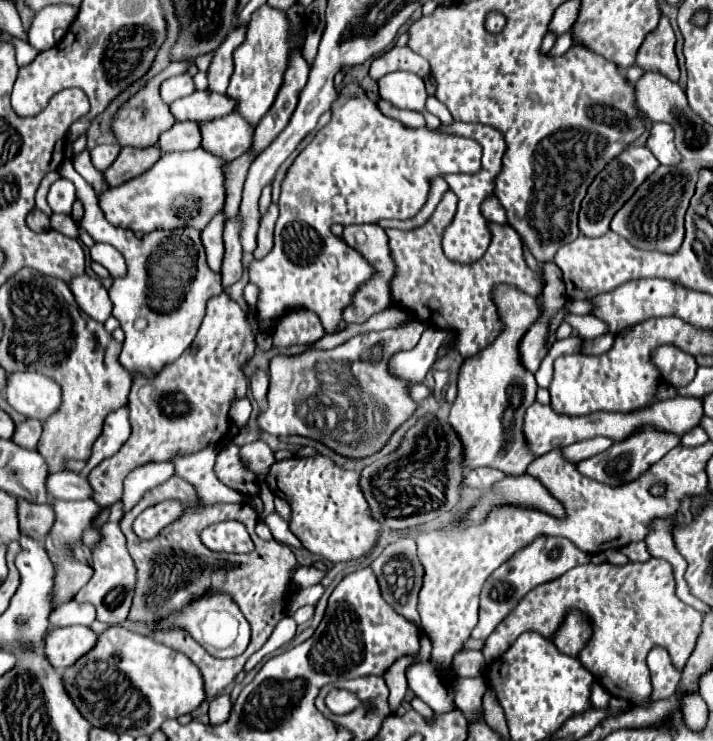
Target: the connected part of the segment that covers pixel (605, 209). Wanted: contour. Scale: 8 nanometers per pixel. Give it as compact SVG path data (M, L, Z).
M630 147L624 153L620 153L620 157L614 157L592 181L592 185L588 187L588 193L582 201L580 213L578 213L578 225L580 231L586 237L600 237L604 233L610 231L610 221L614 217L614 213L634 195L634 191L640 187L640 183L644 183L644 179L656 171L658 167L658 159L652 155L652 151L648 147Z

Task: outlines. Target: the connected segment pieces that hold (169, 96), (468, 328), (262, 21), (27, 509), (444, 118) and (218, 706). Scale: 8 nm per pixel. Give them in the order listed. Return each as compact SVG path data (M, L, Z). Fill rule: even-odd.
M186 73L170 77L160 85L160 97L168 105L174 103L180 97L186 97L186 95L192 95L192 93L194 93L194 83L192 83L192 77L186 75Z
M446 191L442 201L438 203L436 211L432 213L432 217L410 231L400 231L400 229L386 229L388 233L388 243L390 243L390 253L394 259L394 277L390 281L390 305L388 307L398 307L402 305L402 309L410 311L420 323L424 323L426 327L440 327L444 331L454 331L460 337L460 345L456 347L458 353L462 357L472 357L476 355L480 349L484 349L488 343L492 343L492 339L496 339L496 335L500 333L502 325L500 325L500 317L496 311L496 305L490 299L490 291L496 283L510 283L516 285L518 289L530 293L530 295L540 295L542 289L546 287L546 277L544 271L540 267L540 271L528 269L526 261L524 261L524 253L522 253L522 245L520 245L520 237L518 233L510 227L510 225L494 225L490 223L490 247L484 253L484 257L476 263L470 265L462 265L462 263L454 263L450 261L444 253L442 253L442 245L440 245L440 237L444 227L450 225L450 221L454 219L456 213L456 195L452 191Z
M262 5L252 13L246 41L234 51L234 75L228 85L228 97L236 99L236 113L240 113L252 127L266 115L272 107L276 93L282 85L282 75L288 65L288 19L282 11Z
M18 499L18 519L20 519L22 533L26 533L38 541L44 541L44 537L52 529L52 521L54 521L52 505L50 503L36 505L26 499Z
M430 97L426 101L426 111L430 111L432 115L436 115L442 123L452 123L452 115L446 111L446 107L436 97Z
M222 693L218 695L214 701L210 701L210 723L224 723L230 715L230 709L232 709L232 701L228 697L228 693Z

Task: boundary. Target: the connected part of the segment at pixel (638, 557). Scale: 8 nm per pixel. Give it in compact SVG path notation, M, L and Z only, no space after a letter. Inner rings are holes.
M636 541L636 543L630 543L626 547L620 549L630 561L636 561L636 563L642 563L642 561L648 561L652 555L648 553L646 549L646 543L644 541Z

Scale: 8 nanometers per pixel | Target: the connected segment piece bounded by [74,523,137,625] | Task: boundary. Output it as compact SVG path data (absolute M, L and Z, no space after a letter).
M106 523L100 529L100 541L96 543L96 549L92 549L92 555L94 555L94 565L92 565L94 575L74 599L92 603L96 607L96 619L98 621L116 625L128 617L137 573L134 563L132 563L132 557L126 549L126 539L124 539L124 535L116 523Z

